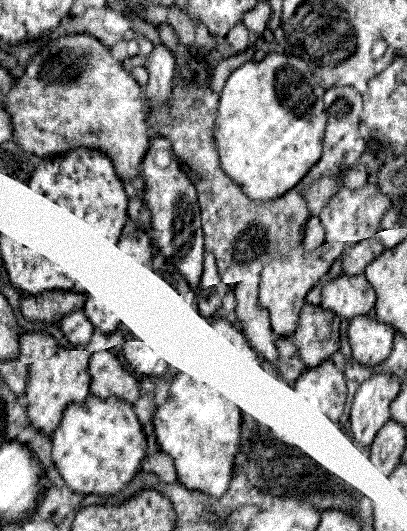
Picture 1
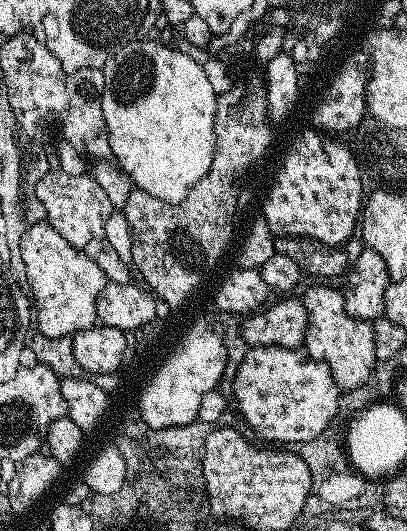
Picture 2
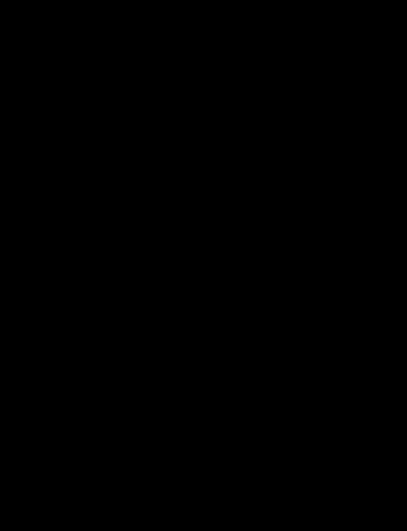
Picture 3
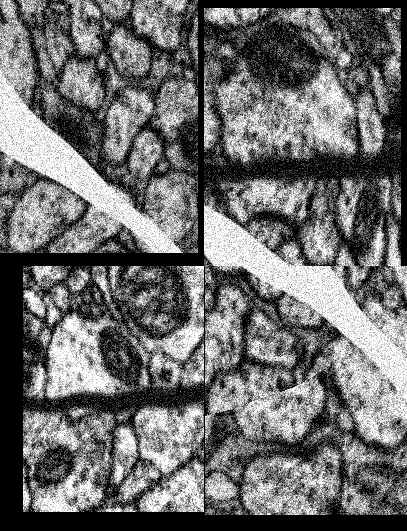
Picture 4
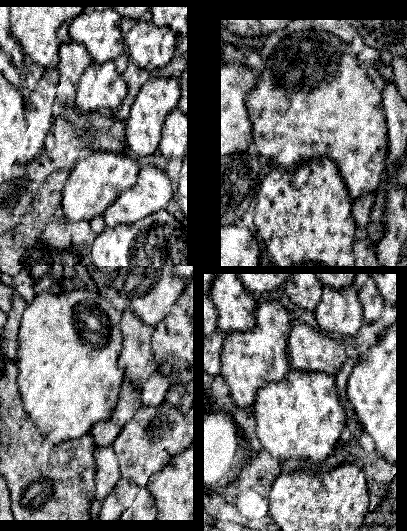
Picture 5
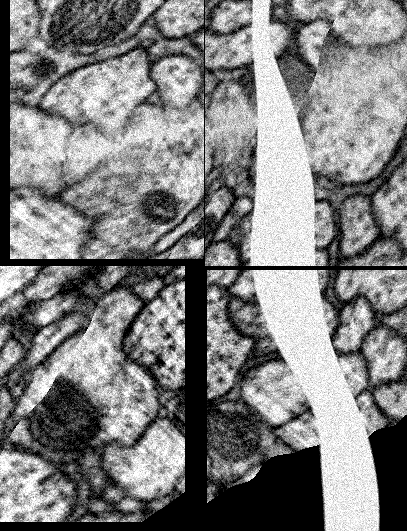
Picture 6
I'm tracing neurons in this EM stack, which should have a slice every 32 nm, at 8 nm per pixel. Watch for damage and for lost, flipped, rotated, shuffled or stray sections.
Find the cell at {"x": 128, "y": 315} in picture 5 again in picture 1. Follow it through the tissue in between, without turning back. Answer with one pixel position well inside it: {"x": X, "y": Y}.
{"x": 344, "y": 145}

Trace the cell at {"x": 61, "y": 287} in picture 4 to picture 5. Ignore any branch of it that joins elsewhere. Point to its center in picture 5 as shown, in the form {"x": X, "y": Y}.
{"x": 24, "y": 284}

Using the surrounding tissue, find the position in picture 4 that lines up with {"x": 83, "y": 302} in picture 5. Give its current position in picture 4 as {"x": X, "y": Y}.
{"x": 113, "y": 331}

